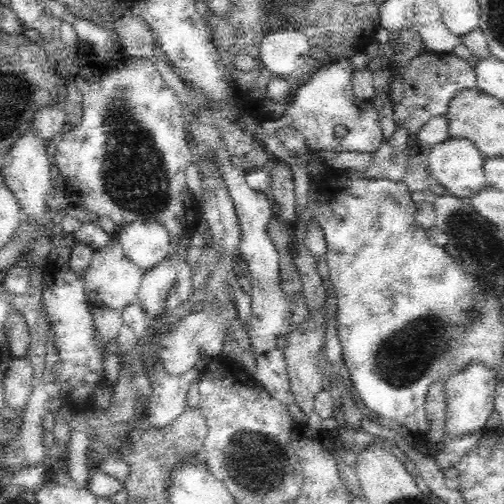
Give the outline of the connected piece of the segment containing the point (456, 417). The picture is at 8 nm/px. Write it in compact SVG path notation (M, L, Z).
M472 363L460 372L446 378L444 393L447 401L446 436L448 440L468 436L485 429L485 423L494 410L496 371L484 364Z

